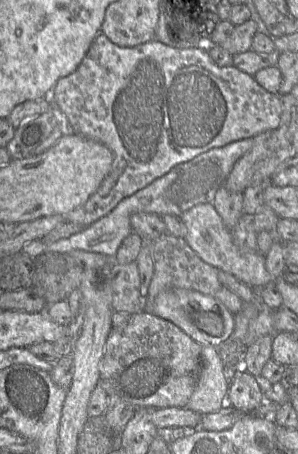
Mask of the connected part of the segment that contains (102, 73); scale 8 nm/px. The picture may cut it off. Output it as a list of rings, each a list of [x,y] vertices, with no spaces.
[[[102,33],[96,36],[79,66],[71,74],[57,81],[50,93],[50,99],[53,100],[56,107],[61,111],[60,125],[65,130],[69,129],[76,134],[100,142],[108,147],[113,154],[111,170],[97,191],[83,205],[63,215],[65,221],[80,224],[84,227],[88,227],[100,218],[108,215],[120,201],[164,176],[174,166],[188,162],[210,149],[223,147],[238,140],[253,138],[265,131],[276,129],[280,124],[282,113],[281,96],[279,94],[266,91],[255,81],[253,76],[233,66],[219,67],[211,59],[207,47],[174,48],[155,39],[135,47],[119,47]]]

